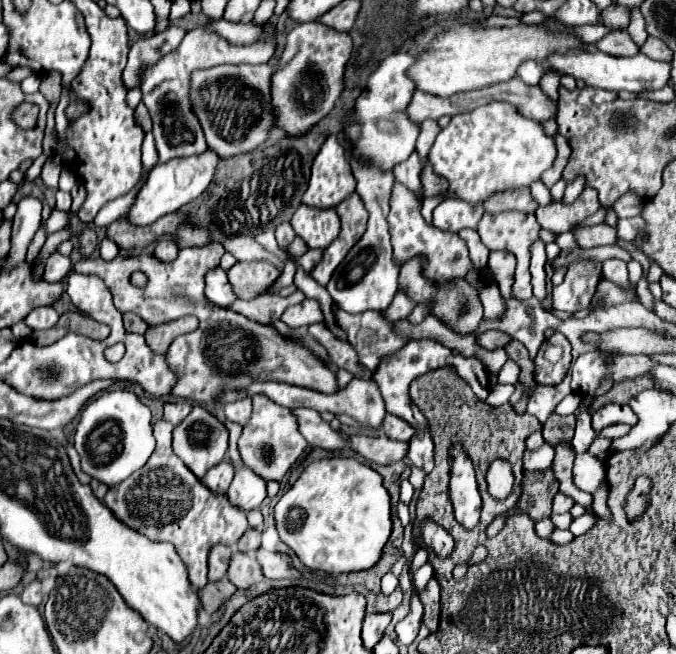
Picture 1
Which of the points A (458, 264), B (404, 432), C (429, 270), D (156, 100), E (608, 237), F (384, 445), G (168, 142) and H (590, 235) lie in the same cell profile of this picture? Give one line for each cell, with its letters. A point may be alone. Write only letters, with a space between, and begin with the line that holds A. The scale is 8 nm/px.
A C
B
D G
E H
F

